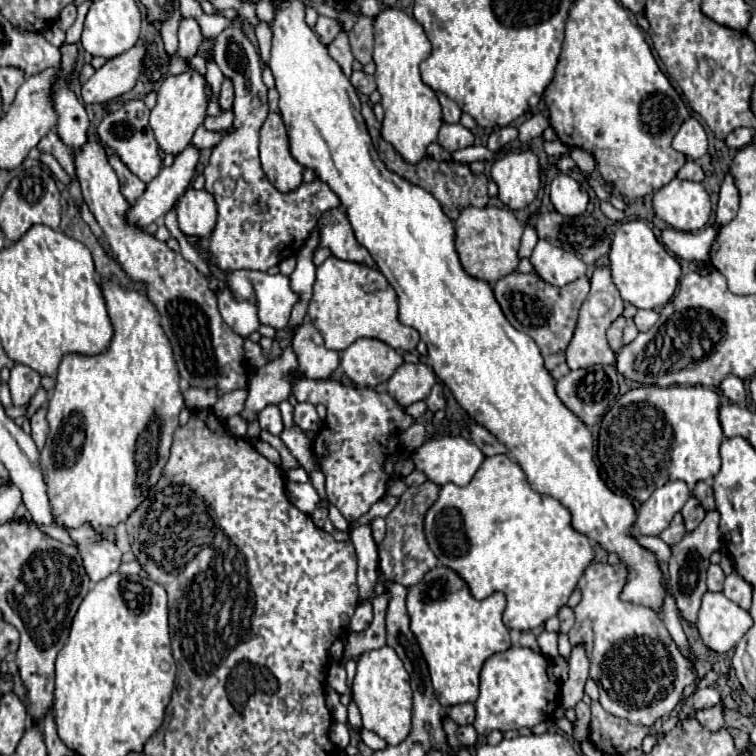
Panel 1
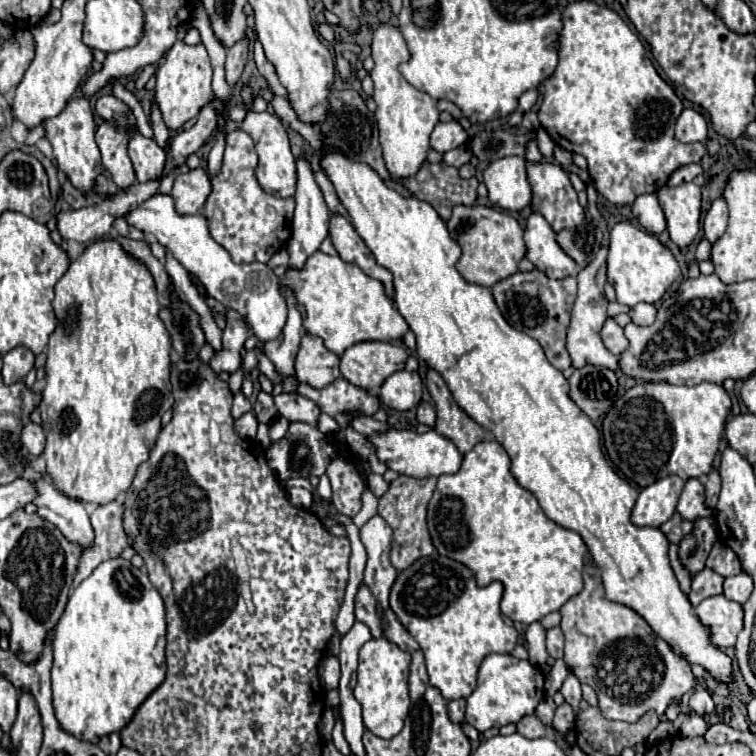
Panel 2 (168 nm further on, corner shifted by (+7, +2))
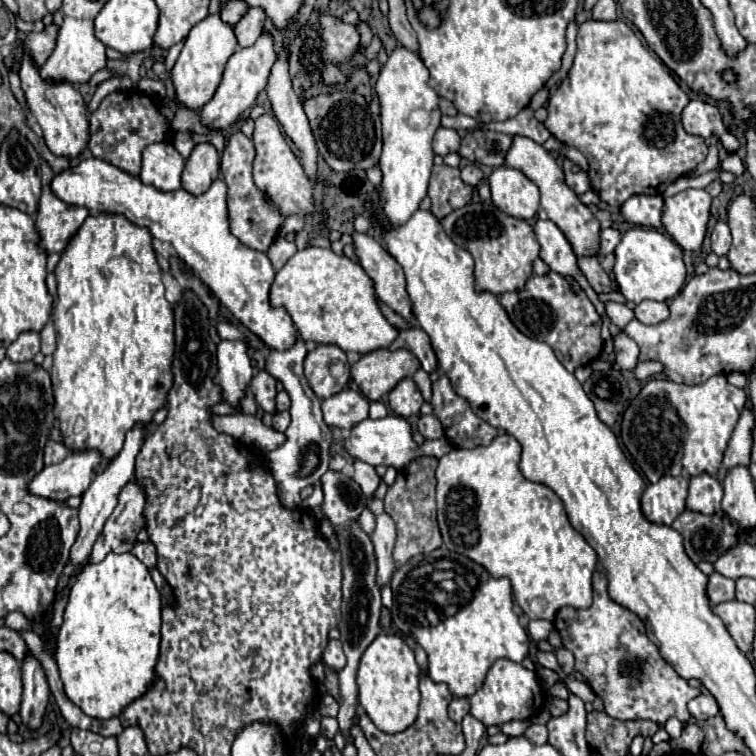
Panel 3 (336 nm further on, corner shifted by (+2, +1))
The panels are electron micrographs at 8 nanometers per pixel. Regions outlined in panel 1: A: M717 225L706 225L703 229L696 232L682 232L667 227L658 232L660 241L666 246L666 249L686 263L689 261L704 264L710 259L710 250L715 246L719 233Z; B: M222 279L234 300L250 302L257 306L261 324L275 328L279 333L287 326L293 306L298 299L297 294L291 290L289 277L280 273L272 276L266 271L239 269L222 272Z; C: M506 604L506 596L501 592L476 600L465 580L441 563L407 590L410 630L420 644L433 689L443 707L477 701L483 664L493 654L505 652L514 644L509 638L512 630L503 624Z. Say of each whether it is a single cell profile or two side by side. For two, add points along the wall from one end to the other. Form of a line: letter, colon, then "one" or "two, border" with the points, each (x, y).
A: one
B: one
C: one

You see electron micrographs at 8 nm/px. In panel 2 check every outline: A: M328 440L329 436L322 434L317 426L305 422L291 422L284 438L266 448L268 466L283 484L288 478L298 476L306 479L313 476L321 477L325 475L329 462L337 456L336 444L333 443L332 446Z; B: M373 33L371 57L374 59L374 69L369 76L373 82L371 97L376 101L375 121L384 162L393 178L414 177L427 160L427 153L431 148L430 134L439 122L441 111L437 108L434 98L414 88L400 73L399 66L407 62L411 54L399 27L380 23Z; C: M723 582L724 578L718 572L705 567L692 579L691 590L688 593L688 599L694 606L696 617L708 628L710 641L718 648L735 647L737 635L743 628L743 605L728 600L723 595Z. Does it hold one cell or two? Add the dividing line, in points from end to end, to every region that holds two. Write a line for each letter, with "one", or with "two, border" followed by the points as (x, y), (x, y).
A: one
B: one
C: two, border (722, 594), (709, 595), (694, 607)

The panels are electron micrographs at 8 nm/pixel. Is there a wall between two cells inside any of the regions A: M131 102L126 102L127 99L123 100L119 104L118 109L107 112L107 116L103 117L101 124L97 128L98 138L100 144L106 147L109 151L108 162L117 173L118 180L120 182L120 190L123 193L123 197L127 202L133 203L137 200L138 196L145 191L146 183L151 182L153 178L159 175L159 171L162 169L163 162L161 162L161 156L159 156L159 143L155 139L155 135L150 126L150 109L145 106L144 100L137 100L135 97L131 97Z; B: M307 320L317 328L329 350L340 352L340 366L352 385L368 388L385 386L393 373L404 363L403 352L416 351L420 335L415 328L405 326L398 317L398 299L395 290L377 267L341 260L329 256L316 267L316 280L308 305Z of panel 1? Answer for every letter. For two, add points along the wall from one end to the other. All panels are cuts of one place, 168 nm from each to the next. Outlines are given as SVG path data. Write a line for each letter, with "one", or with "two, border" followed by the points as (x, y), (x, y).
A: two, border (109, 152), (116, 153), (122, 162), (145, 183)
B: two, border (402, 352), (380, 339), (359, 337), (341, 353)

